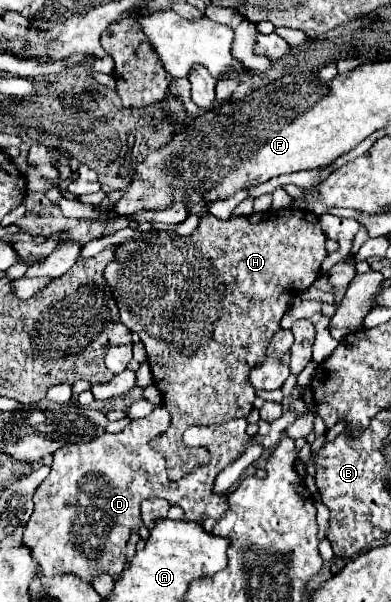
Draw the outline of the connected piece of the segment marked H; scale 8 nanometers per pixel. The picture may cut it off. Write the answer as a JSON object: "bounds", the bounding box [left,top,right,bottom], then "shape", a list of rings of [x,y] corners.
{"bounds":[107,209,327,479],"shape":[[[279,209],[279,211],[267,211],[267,213],[253,213],[253,215],[233,215],[227,221],[221,221],[213,215],[201,217],[199,221],[199,229],[189,235],[189,237],[181,237],[177,233],[167,233],[167,231],[149,231],[139,239],[129,239],[123,245],[117,247],[117,259],[115,263],[107,265],[107,283],[111,283],[111,289],[115,291],[115,299],[119,299],[119,313],[121,313],[121,323],[125,323],[131,331],[137,331],[141,337],[141,343],[145,345],[147,357],[149,357],[149,365],[153,371],[153,379],[155,379],[155,387],[161,391],[163,395],[163,403],[171,413],[171,427],[167,429],[167,433],[163,433],[163,437],[153,439],[151,447],[155,447],[165,459],[167,459],[167,473],[171,479],[181,479],[185,475],[189,475],[195,467],[201,467],[210,461],[210,453],[204,447],[199,447],[190,451],[183,445],[183,431],[191,425],[221,425],[233,419],[241,419],[247,417],[253,411],[253,401],[255,401],[255,391],[251,387],[249,381],[249,373],[253,371],[255,365],[263,363],[267,357],[267,345],[273,339],[273,335],[277,331],[281,331],[281,319],[287,313],[287,305],[289,301],[303,293],[305,289],[311,287],[311,283],[317,279],[319,271],[321,271],[321,263],[327,257],[327,249],[325,249],[325,241],[327,237],[321,231],[319,225],[319,217],[315,217],[315,213],[311,211],[303,211],[303,209]]]}

